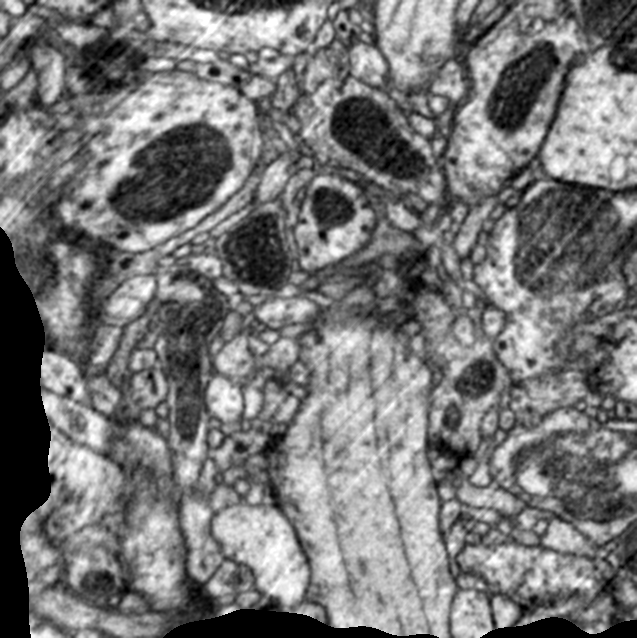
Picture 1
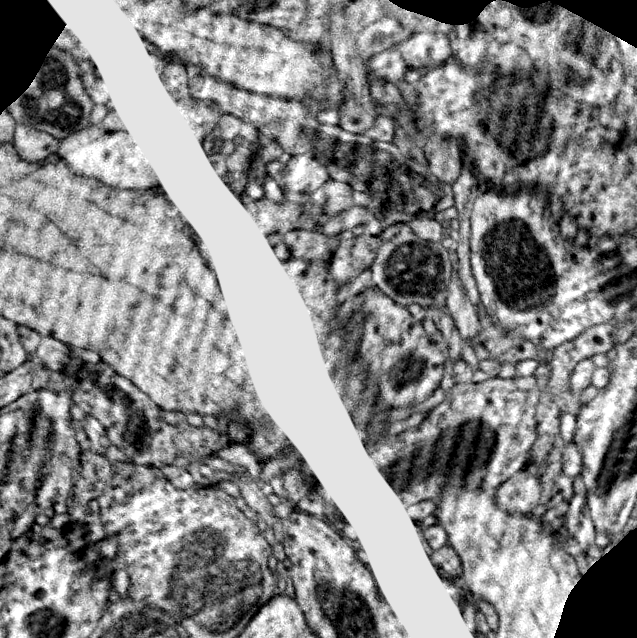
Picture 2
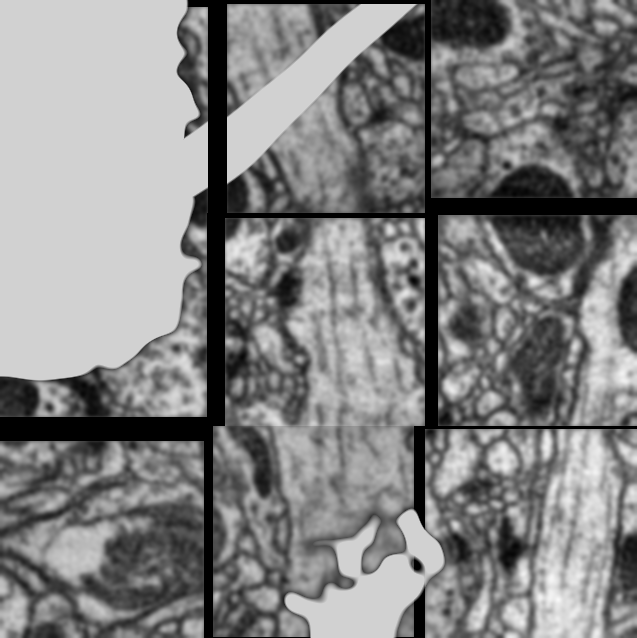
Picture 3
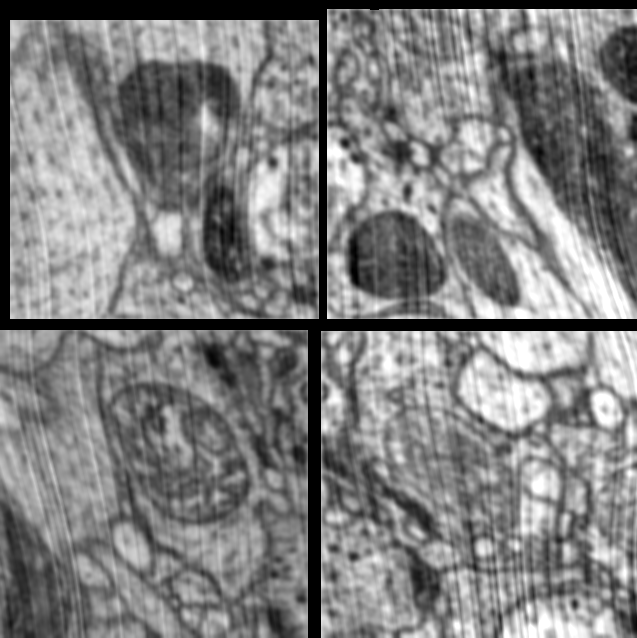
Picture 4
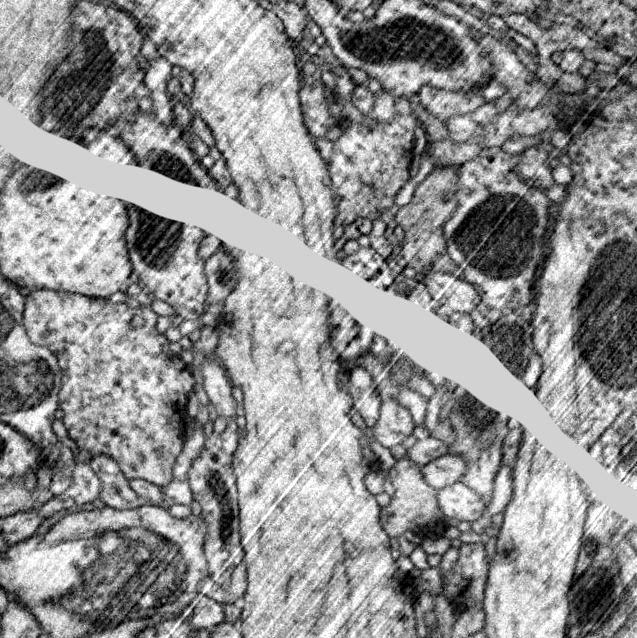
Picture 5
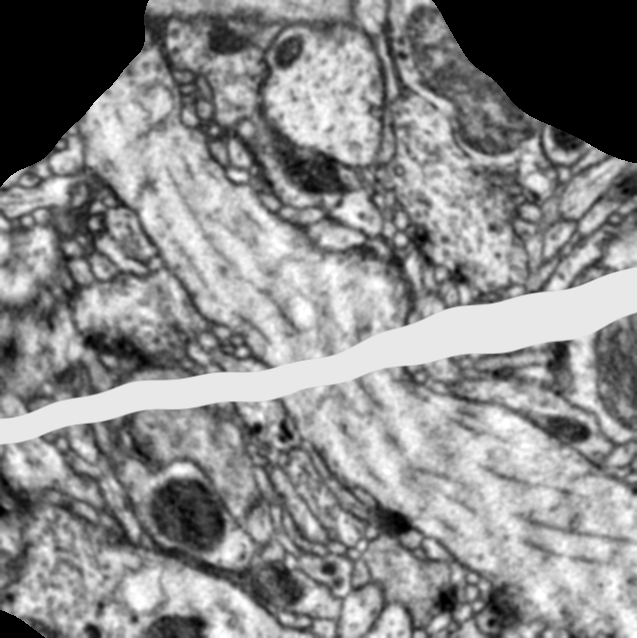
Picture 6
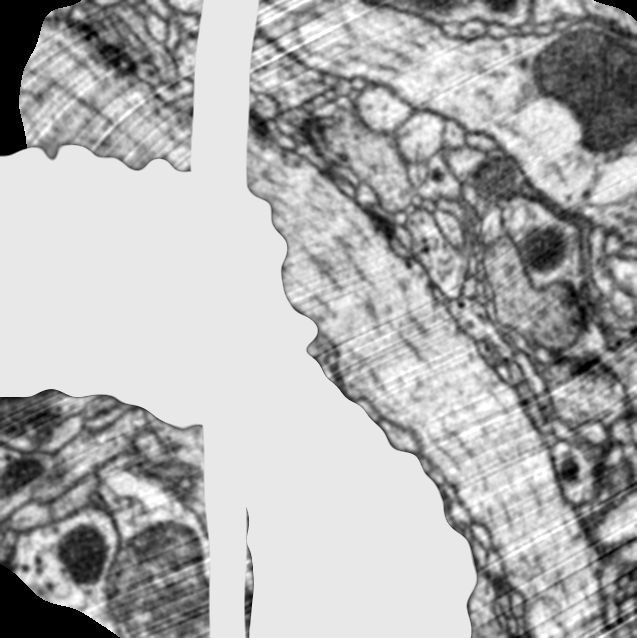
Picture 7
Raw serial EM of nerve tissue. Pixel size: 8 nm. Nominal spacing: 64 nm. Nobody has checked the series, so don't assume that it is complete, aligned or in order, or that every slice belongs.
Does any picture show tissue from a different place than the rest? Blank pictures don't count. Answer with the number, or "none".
4

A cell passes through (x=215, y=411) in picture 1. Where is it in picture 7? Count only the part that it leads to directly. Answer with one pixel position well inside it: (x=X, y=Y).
(x=381, y=111)

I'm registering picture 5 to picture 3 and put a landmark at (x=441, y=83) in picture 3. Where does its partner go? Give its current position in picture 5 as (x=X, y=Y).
(x=405, y=111)

